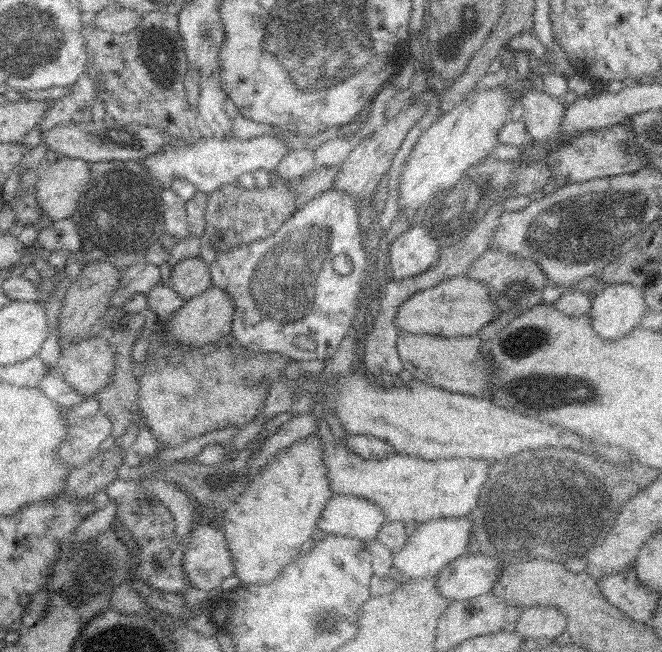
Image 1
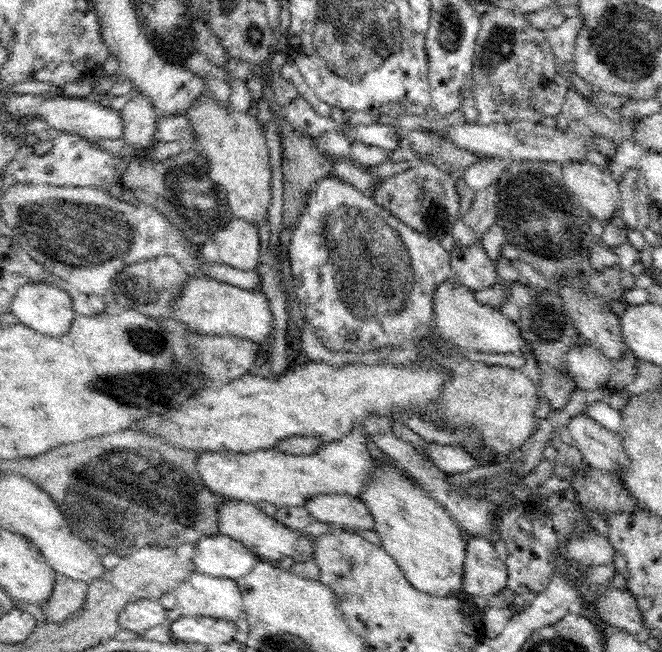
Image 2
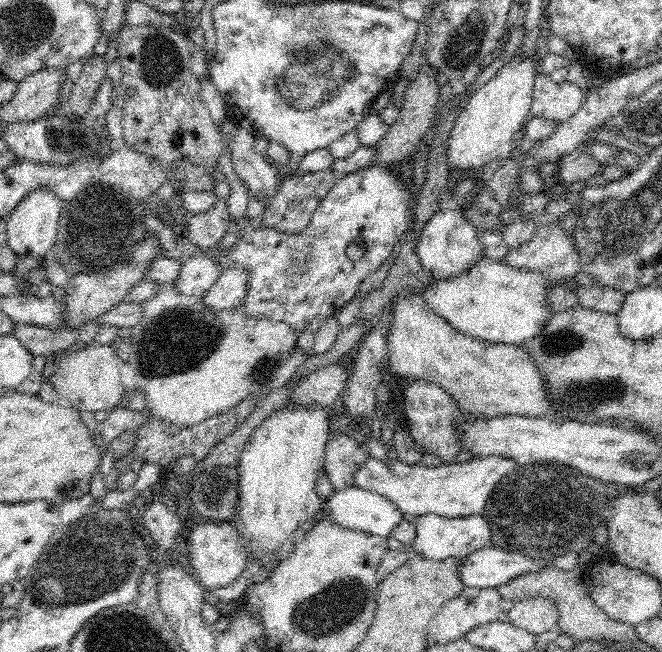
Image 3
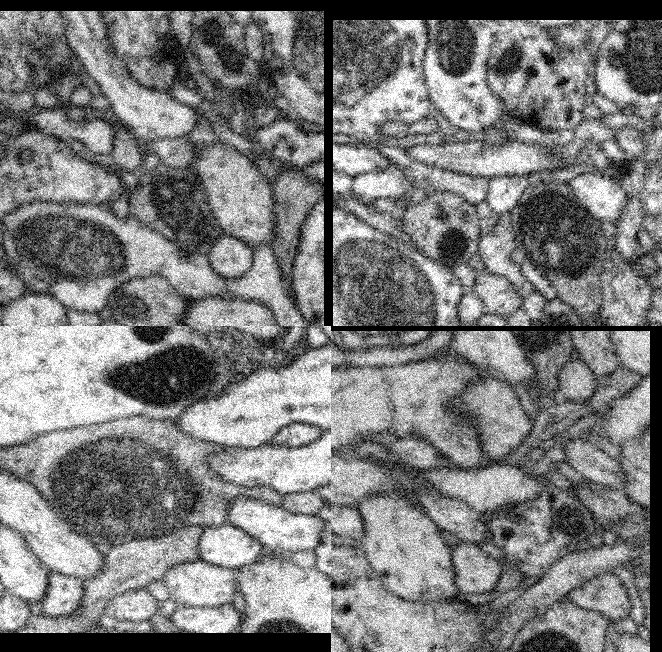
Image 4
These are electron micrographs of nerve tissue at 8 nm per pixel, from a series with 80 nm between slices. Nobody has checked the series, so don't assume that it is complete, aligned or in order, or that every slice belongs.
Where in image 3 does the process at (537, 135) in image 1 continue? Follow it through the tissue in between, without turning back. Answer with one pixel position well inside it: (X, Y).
(558, 102)

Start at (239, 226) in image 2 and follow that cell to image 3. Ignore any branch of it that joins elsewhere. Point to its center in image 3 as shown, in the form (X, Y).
(447, 244)

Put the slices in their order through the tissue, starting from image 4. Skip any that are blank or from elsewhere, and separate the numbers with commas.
4, 2, 1, 3

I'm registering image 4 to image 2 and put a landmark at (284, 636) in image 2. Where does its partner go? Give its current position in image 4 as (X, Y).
(277, 623)

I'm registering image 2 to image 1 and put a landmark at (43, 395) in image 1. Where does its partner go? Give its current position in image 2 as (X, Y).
(627, 393)

